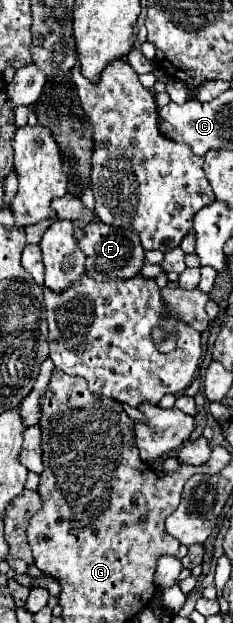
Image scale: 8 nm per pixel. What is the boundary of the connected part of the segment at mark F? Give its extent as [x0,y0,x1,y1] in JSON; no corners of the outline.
[79,220,145,282]

